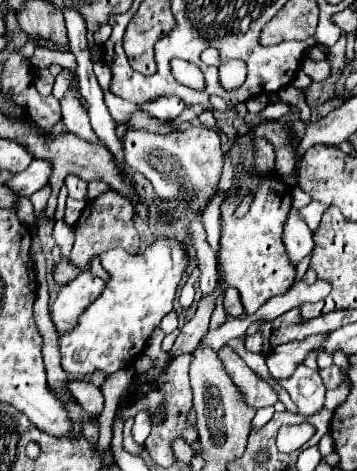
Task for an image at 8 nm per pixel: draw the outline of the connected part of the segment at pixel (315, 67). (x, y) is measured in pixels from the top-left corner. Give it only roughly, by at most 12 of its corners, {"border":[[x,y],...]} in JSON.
{"border":[[304,57],[300,71],[312,81],[324,81],[330,75],[330,63]]}

